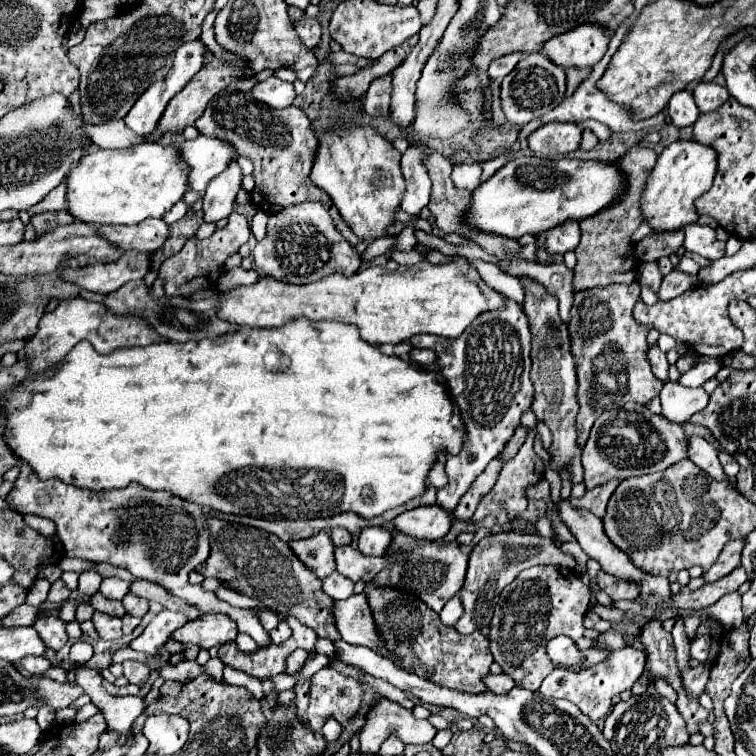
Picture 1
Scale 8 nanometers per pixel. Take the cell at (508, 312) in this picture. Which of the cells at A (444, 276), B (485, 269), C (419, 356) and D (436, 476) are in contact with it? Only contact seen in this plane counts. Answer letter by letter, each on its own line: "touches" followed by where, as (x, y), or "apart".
A: touches (464, 330)
B: touches (515, 300)
C: touches (428, 349)
D: touches (445, 474)

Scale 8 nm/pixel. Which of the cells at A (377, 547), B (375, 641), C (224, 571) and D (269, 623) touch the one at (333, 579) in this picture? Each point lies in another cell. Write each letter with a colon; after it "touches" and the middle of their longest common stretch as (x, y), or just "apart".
A: apart
B: touches (344, 598)
C: touches (325, 592)
D: apart

